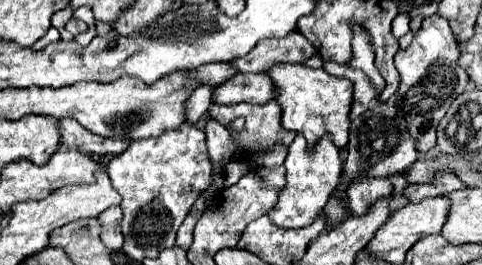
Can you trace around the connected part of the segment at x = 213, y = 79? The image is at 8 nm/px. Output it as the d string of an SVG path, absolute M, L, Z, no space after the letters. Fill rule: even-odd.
M208 63L208 65L202 65L198 69L192 69L190 73L194 77L202 79L206 85L216 85L216 83L224 83L226 79L234 77L240 71L234 71L234 67L226 67L224 63Z

